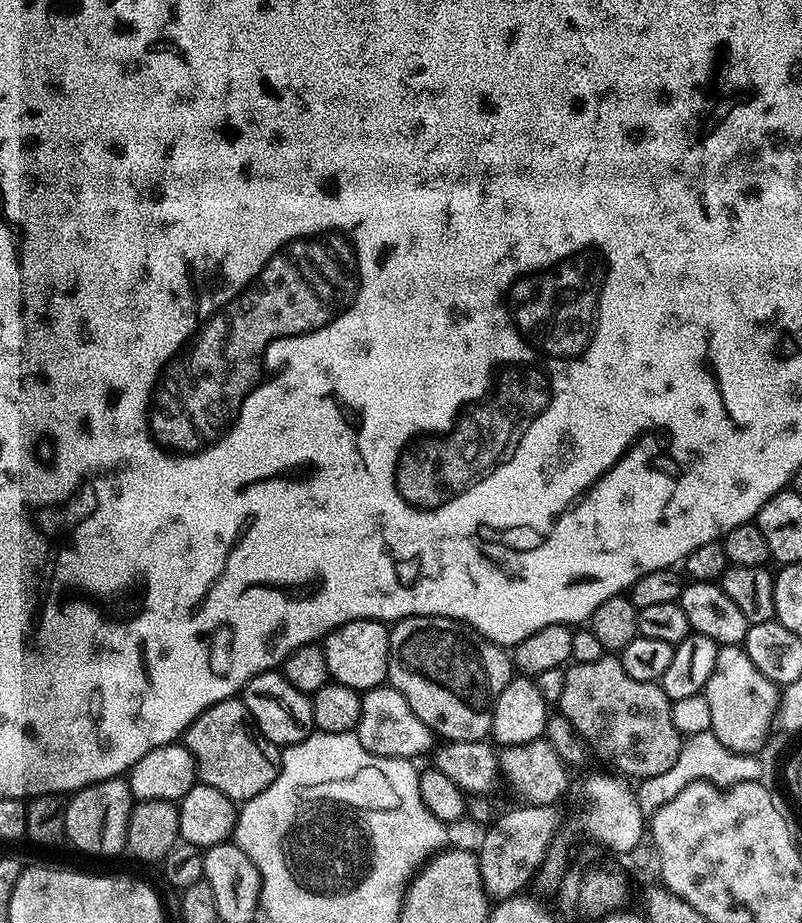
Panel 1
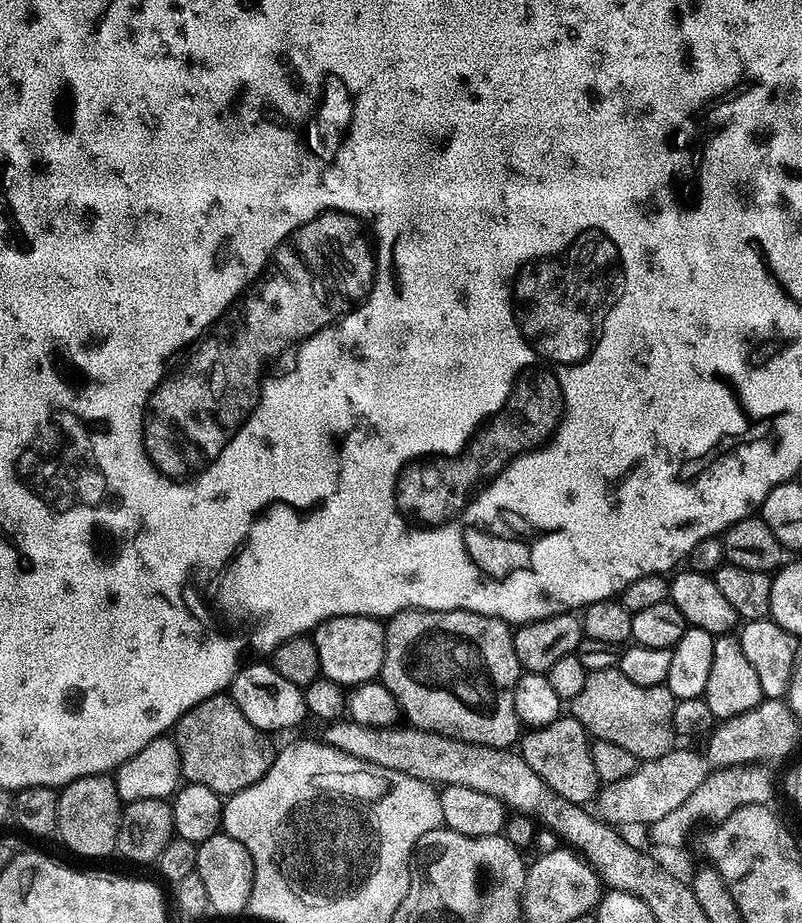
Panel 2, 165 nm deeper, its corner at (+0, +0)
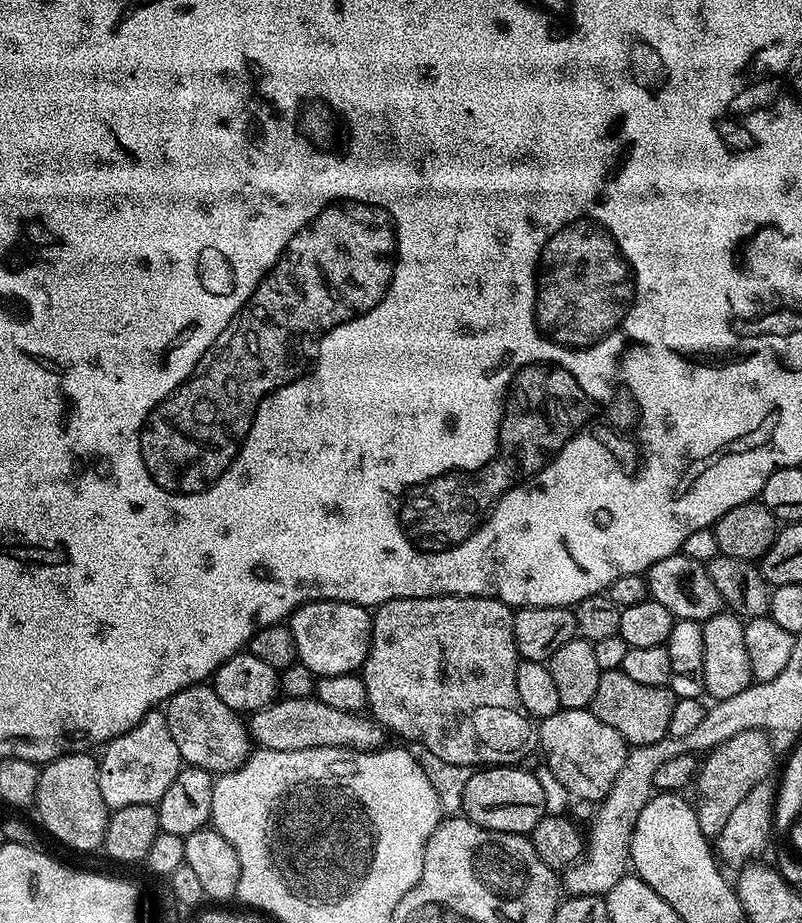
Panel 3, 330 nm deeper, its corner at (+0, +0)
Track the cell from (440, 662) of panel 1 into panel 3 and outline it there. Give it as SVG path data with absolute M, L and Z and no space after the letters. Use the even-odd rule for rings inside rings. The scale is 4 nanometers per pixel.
M423 596L422 598L398 598L387 600L372 612L372 645L368 647L368 657L364 659L362 675L368 695L367 711L381 728L421 744L432 756L437 756L444 764L461 764L471 769L473 766L516 766L531 748L534 748L534 720L529 716L522 698L518 698L516 681L516 643L514 642L513 609L490 596Z

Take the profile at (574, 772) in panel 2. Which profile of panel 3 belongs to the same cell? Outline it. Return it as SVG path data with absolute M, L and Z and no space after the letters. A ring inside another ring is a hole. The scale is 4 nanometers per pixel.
M561 708L539 721L538 748L544 751L553 778L570 795L593 802L603 800L610 786L614 786L614 778L618 778L618 770L630 749L614 726L606 726L588 708Z

